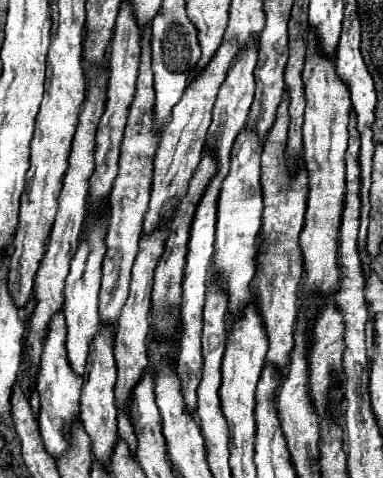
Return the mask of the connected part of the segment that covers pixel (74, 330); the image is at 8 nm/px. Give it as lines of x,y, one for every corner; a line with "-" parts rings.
106,219
100,223
100,227
94,227
82,241
80,247
70,263
70,273
66,277
66,289
64,289
64,307
62,313
66,317
66,351
70,367
76,375
84,375
86,371
86,357
90,351
90,343
100,331
100,321
96,315
96,303
98,303
98,289
100,289
100,263
104,257
104,231
106,231

